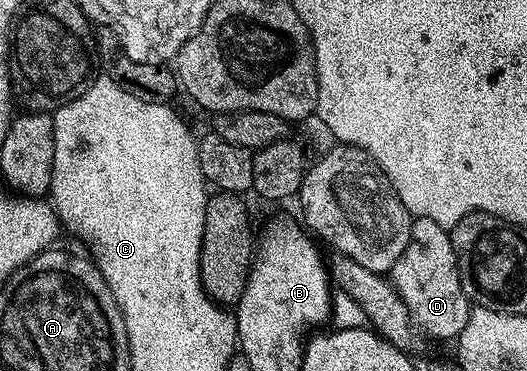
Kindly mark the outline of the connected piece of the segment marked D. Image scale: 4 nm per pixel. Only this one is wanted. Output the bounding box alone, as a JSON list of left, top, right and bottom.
[390,217,470,340]

